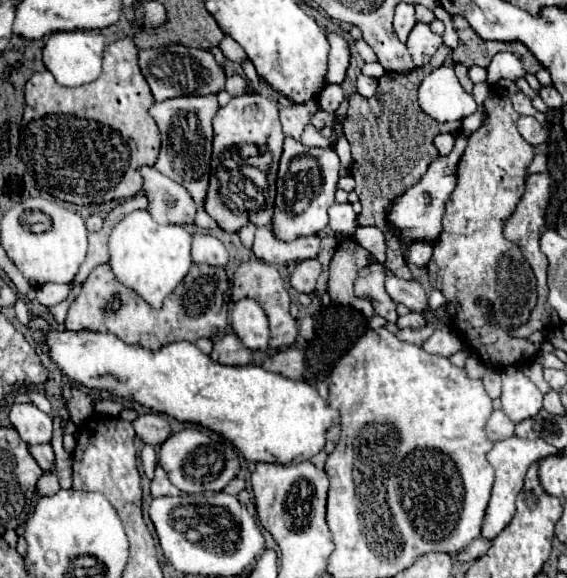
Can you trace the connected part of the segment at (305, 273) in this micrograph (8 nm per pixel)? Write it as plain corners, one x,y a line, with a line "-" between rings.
317,259
299,261
295,271
291,273
291,287
299,293
307,293
307,295
313,293
319,273
321,273
321,263

